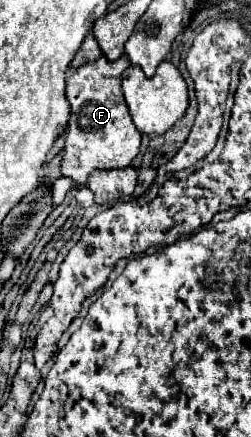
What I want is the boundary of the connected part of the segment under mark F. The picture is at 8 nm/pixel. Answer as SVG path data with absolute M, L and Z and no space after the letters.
M126 55L110 63L106 57L90 61L68 77L66 95L72 107L72 117L64 133L64 151L60 173L72 179L74 187L82 187L92 171L122 169L132 163L140 149L140 131L134 127L122 95L122 73L130 67Z

